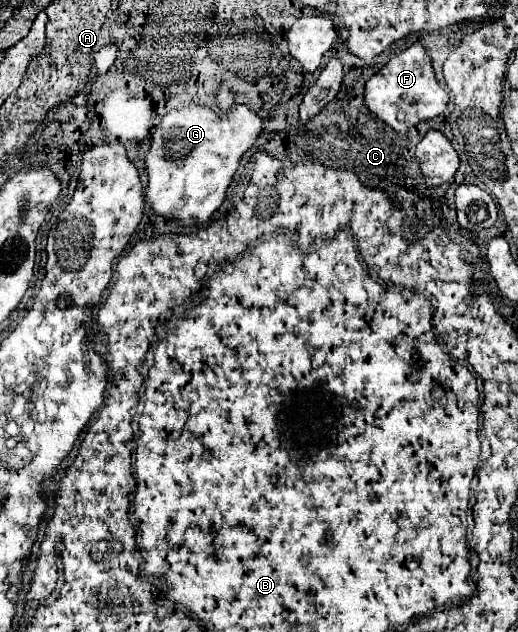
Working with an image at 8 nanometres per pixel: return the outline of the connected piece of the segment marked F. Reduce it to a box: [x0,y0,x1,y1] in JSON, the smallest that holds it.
[364,42,448,132]

